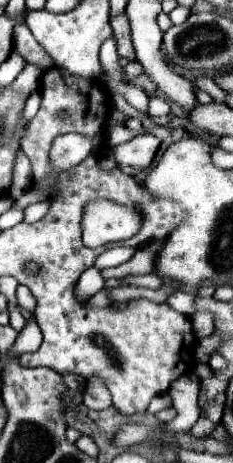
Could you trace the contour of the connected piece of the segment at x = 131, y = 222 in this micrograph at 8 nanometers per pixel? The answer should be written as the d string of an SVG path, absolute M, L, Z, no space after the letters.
M92 200L82 214L82 240L90 246L102 246L114 240L132 238L142 228L138 206L122 206L112 200Z

